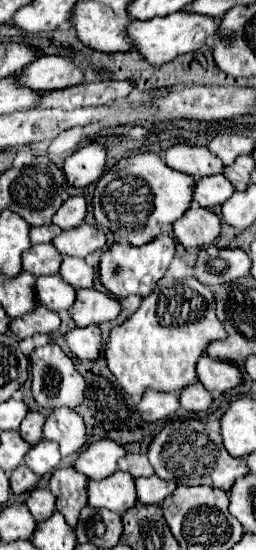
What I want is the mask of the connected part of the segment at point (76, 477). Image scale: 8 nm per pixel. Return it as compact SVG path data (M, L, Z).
M74 468L54 470L48 482L48 490L56 496L56 510L64 514L72 528L78 522L78 512L86 506L86 482L88 478Z

